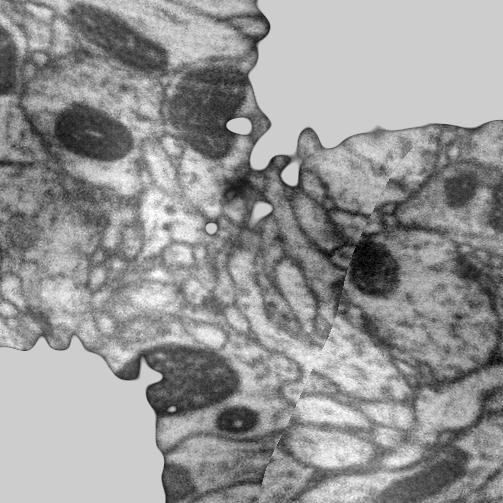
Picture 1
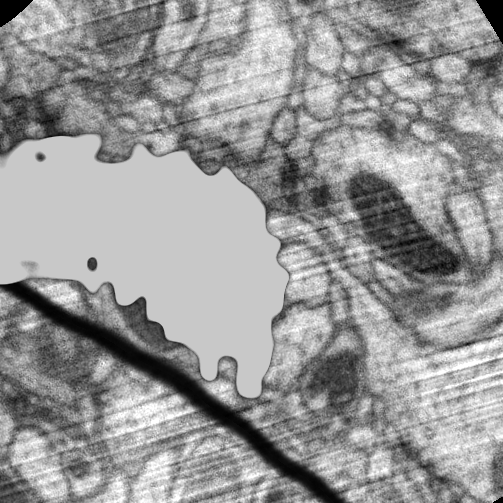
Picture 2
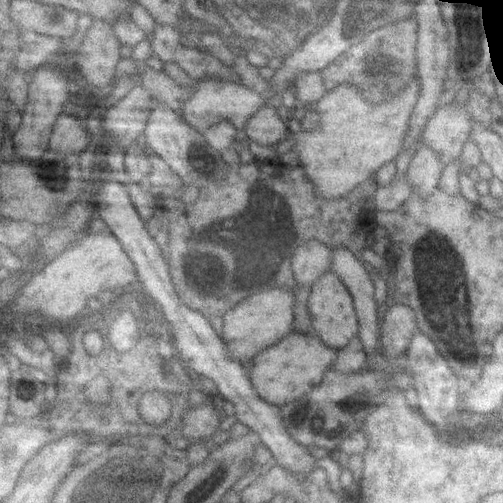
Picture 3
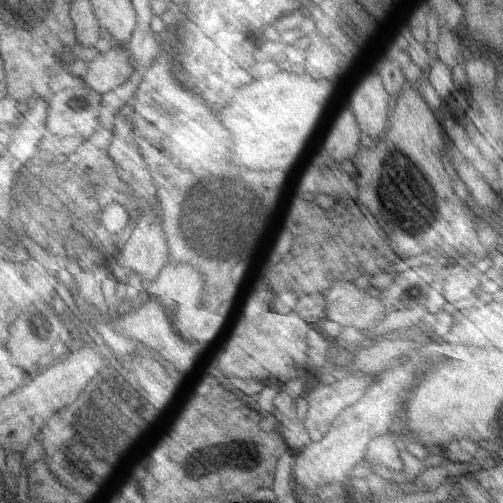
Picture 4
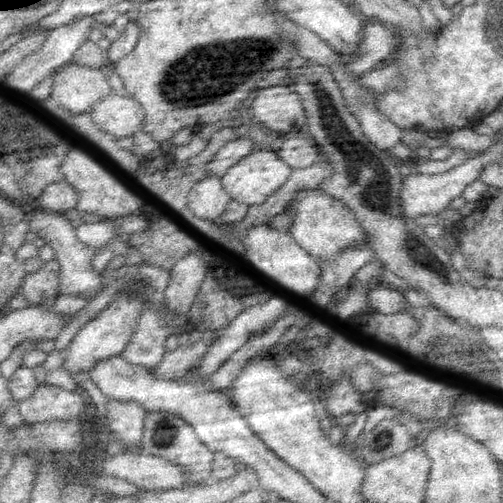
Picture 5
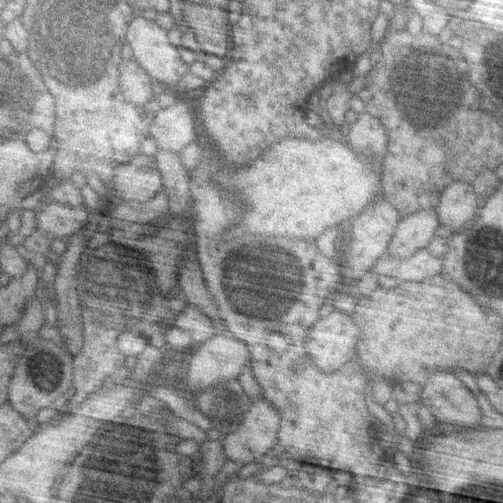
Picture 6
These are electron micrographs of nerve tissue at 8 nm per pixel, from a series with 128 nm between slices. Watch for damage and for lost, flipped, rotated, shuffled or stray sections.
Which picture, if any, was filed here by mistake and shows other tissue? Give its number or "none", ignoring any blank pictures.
1

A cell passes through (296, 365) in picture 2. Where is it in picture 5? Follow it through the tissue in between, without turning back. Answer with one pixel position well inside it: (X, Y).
(319, 222)

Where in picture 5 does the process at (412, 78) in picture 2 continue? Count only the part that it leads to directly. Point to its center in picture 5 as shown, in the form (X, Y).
(62, 41)

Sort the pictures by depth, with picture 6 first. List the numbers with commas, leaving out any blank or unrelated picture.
6, 4, 5, 3, 2

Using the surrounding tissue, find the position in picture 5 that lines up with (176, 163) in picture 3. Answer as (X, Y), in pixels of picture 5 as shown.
(146, 312)

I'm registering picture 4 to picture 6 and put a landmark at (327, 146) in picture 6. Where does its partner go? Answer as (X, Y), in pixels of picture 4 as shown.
(287, 88)

